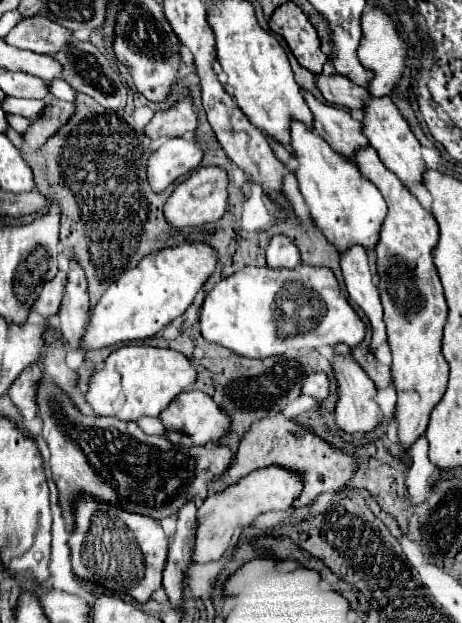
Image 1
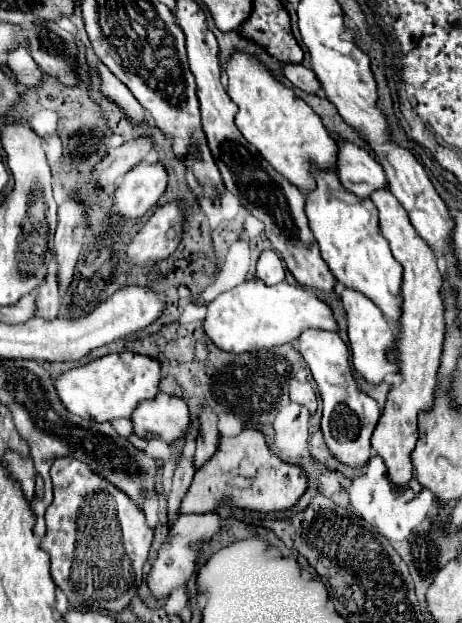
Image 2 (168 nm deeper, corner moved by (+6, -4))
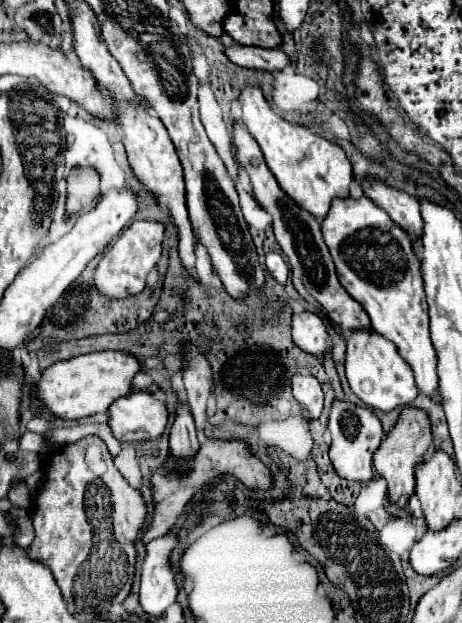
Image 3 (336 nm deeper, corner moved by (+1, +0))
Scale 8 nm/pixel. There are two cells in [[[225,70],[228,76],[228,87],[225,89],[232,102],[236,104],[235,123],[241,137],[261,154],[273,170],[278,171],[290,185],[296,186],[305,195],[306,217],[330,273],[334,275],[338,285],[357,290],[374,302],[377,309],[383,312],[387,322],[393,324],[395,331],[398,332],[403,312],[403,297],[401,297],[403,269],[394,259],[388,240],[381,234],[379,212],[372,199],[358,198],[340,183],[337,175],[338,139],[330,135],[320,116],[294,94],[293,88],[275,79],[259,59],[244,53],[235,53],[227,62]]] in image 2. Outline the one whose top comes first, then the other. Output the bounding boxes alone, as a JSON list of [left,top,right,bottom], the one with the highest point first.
[[225,53,338,195],[305,172,403,332]]

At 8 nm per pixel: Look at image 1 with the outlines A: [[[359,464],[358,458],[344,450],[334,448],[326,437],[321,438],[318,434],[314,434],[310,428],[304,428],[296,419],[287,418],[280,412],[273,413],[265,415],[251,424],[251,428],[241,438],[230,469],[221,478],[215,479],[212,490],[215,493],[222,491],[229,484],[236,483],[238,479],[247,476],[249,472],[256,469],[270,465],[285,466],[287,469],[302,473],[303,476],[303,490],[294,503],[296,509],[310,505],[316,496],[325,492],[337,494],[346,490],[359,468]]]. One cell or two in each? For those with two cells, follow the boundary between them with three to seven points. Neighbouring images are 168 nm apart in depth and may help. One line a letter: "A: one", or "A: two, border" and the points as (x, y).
A: one

